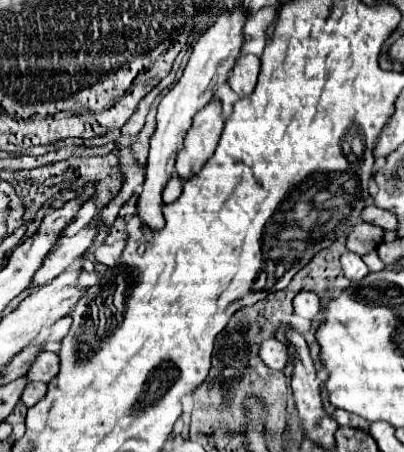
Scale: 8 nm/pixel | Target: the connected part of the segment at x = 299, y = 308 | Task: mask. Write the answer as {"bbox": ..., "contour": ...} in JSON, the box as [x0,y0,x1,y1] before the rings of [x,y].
{"bbox":[293,290,321,320],"contour":[[[301,290],[295,300],[293,300],[293,308],[295,308],[295,314],[301,316],[301,318],[307,318],[307,320],[313,320],[315,314],[321,312],[321,304],[319,304],[319,296],[315,292],[309,292],[309,290]]]}

